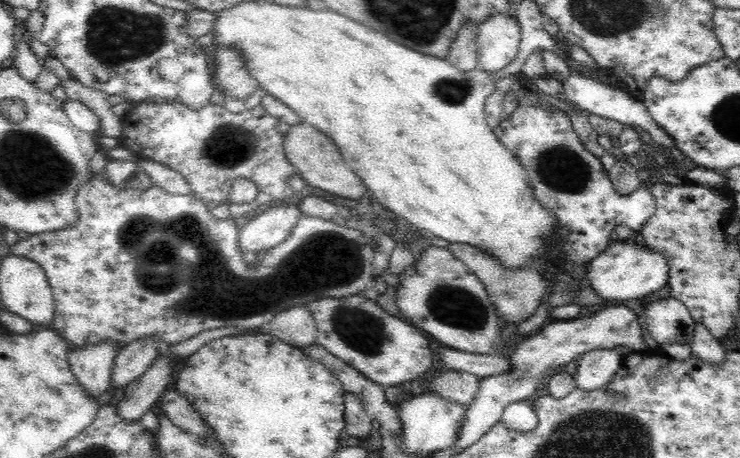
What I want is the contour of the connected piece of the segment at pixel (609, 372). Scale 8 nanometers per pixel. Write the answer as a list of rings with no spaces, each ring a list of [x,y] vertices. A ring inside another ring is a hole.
[[[596,349],[584,353],[578,358],[578,368],[573,375],[576,386],[586,391],[608,389],[607,384],[620,368],[622,358],[616,349]]]

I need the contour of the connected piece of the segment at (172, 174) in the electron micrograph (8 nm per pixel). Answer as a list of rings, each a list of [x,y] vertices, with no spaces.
[[[141,160],[138,164],[144,169],[144,172],[152,179],[154,185],[159,186],[167,193],[176,193],[181,195],[192,195],[190,185],[180,172],[172,170],[170,167],[155,162],[154,160]]]

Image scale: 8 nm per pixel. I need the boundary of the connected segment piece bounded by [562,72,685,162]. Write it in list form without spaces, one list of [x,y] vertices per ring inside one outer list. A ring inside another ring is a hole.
[[[580,72],[570,73],[570,76],[563,82],[564,94],[568,101],[574,102],[574,105],[578,105],[582,112],[586,115],[598,115],[605,119],[614,120],[622,123],[622,125],[632,125],[633,127],[642,127],[644,131],[649,132],[658,145],[663,145],[668,148],[673,155],[673,160],[681,162],[685,155],[678,150],[678,147],[674,145],[673,138],[670,138],[669,134],[666,134],[658,124],[652,119],[652,116],[647,112],[646,106],[639,97],[631,95],[628,91],[622,89],[613,89],[605,83],[585,76]]]

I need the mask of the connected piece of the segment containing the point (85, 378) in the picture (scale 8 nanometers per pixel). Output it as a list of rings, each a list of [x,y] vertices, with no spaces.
[[[102,341],[69,352],[72,374],[90,396],[102,398],[100,394],[111,388],[115,356],[121,347],[112,341]]]

